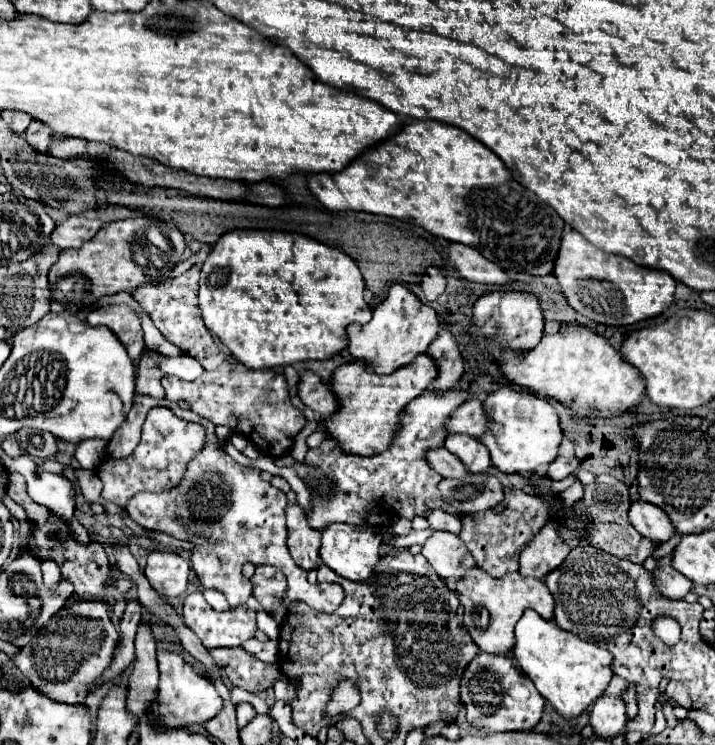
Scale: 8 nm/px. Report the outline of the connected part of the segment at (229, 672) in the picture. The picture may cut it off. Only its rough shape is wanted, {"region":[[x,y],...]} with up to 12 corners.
{"region":[[244,648],[208,652],[226,678],[246,692],[264,692],[284,678]]}

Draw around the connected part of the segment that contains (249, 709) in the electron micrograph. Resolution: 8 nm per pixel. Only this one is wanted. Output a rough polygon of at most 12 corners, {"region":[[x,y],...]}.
{"region":[[248,702],[238,704],[238,726],[256,716],[254,706]]}

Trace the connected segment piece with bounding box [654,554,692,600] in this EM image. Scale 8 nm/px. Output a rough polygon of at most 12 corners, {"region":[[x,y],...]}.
{"region":[[672,554],[658,560],[654,582],[672,600],[684,598],[692,580],[672,568]]}

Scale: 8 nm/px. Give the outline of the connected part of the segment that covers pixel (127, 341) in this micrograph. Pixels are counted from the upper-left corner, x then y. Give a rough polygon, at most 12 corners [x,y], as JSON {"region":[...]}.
{"region":[[124,304],[88,314],[90,326],[110,328],[134,364],[144,350],[140,320]]}

